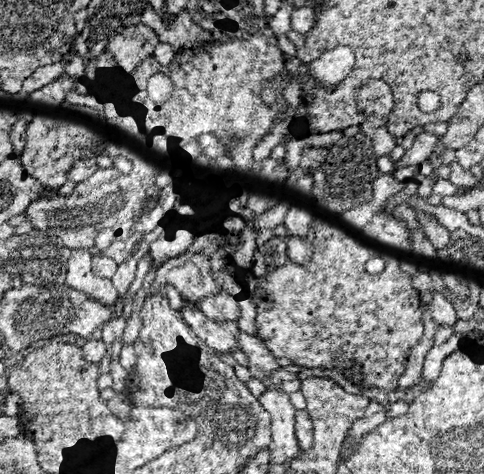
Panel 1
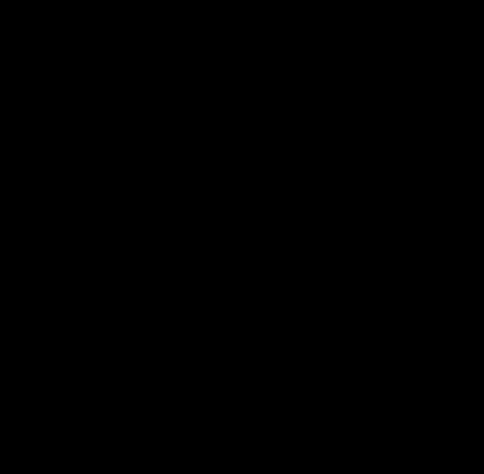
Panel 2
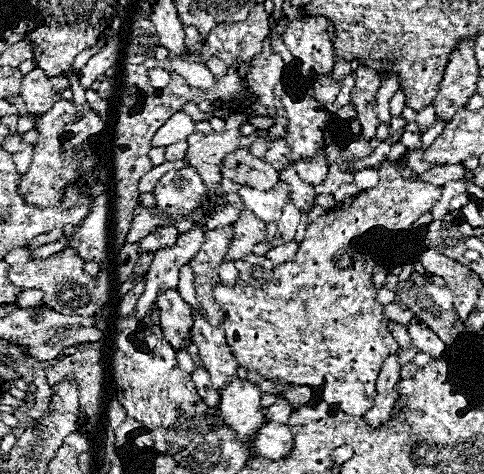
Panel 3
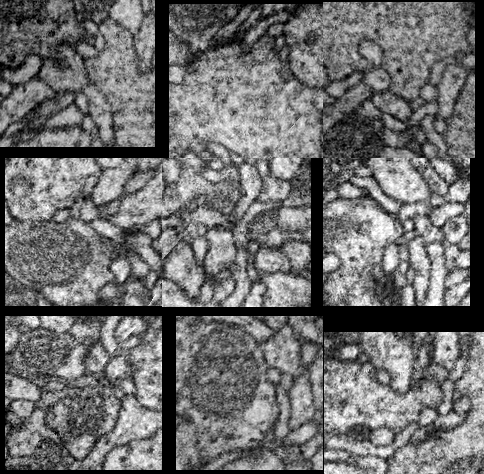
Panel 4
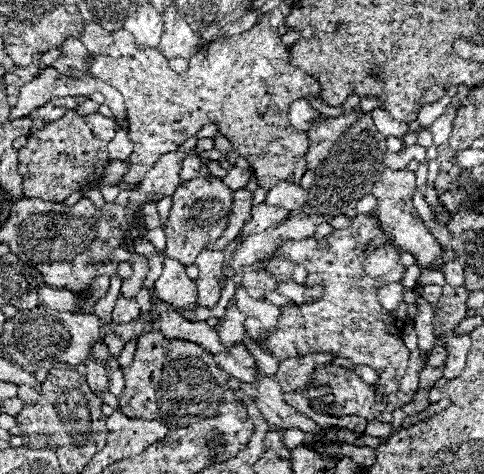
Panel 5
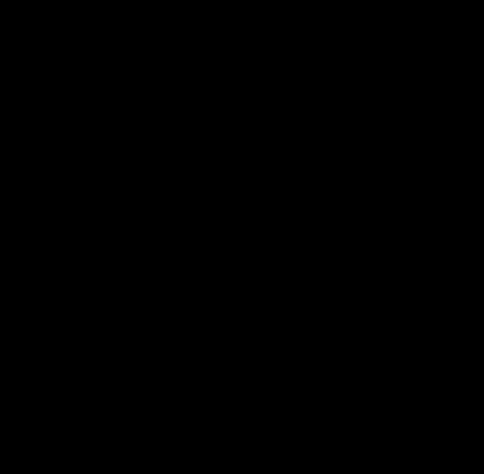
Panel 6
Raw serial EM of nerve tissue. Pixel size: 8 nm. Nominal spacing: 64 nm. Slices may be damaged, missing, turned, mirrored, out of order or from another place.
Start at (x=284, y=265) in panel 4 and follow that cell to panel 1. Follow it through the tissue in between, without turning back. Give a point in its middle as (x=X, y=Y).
(x=272, y=254)

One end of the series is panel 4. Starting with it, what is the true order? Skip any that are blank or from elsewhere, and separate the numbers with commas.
4, 5, 1, 3

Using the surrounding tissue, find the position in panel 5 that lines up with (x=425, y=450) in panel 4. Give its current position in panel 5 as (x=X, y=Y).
(x=414, y=441)

